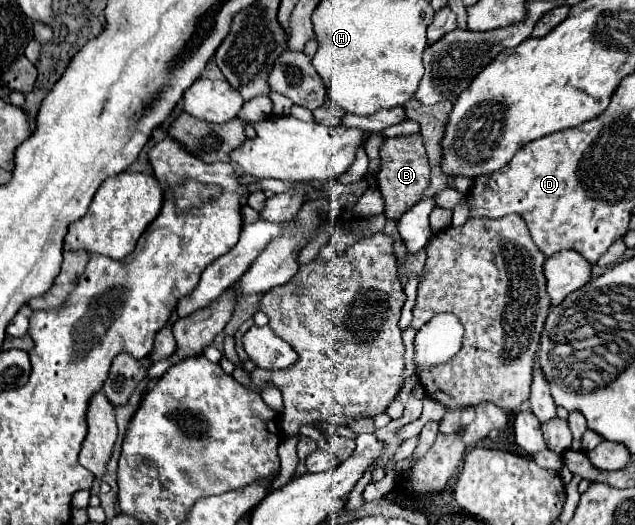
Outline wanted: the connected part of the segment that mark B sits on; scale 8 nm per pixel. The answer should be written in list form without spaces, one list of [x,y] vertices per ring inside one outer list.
[[[421,134],[385,138],[381,150],[381,170],[377,172],[377,184],[385,198],[385,216],[397,220],[423,196],[423,190],[429,186],[429,164],[427,154],[421,142]]]

